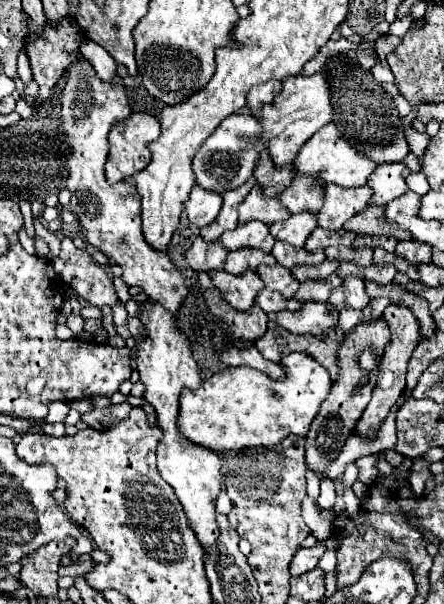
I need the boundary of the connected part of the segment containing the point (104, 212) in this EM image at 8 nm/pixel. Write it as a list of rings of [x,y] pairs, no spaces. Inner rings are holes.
[[[79,56],[67,68],[67,84],[63,88],[63,126],[67,132],[67,142],[71,144],[71,158],[67,160],[69,166],[69,180],[67,188],[71,190],[71,204],[69,208],[77,214],[85,240],[113,258],[123,270],[123,280],[127,286],[139,286],[153,302],[161,304],[165,310],[177,316],[183,300],[189,294],[189,288],[183,280],[183,274],[177,270],[173,260],[151,248],[141,232],[141,202],[135,186],[121,184],[107,184],[105,180],[105,160],[109,152],[107,134],[111,126],[131,114],[127,106],[127,96],[121,80],[117,78],[113,84],[107,84],[97,78],[93,66]]]

